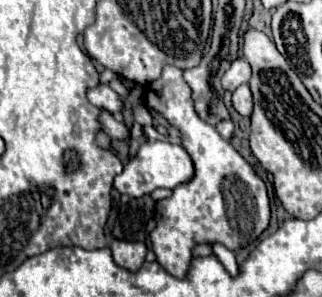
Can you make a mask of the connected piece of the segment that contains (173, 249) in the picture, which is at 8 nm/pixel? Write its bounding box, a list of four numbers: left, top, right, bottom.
[144,66,270,278]

